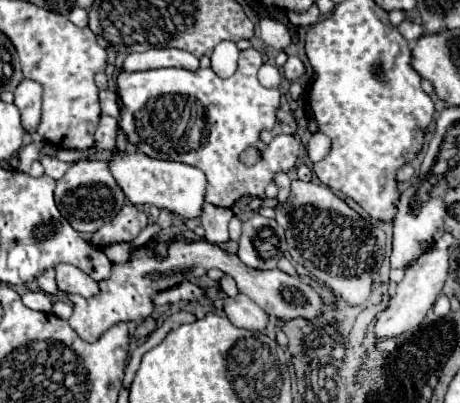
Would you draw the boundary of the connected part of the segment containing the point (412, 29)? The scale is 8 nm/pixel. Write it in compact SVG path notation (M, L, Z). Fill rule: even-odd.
M402 21L400 25L398 25L398 31L402 33L402 37L406 39L406 41L416 41L422 33L424 33L424 27L422 25L418 25L418 23L414 23L414 21Z

